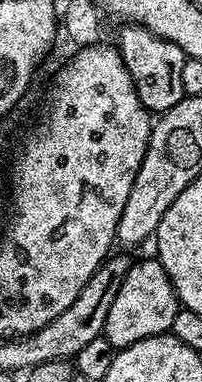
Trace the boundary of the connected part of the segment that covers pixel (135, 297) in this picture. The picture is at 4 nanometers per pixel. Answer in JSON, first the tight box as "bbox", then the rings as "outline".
{"bbox":[104,256,179,348],"outline":[[[150,256],[143,262],[135,261],[128,276],[124,276],[124,284],[120,284],[120,292],[116,292],[116,300],[112,300],[112,308],[108,308],[104,336],[114,347],[121,348],[136,344],[148,336],[165,334],[170,330],[172,320],[176,320],[179,309],[172,280],[168,280],[168,272],[164,272],[157,257]]]}

